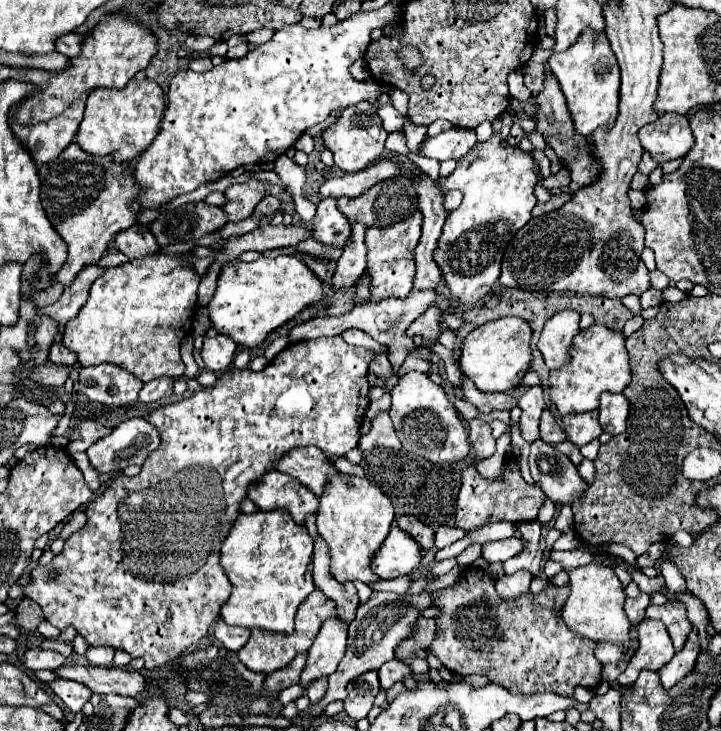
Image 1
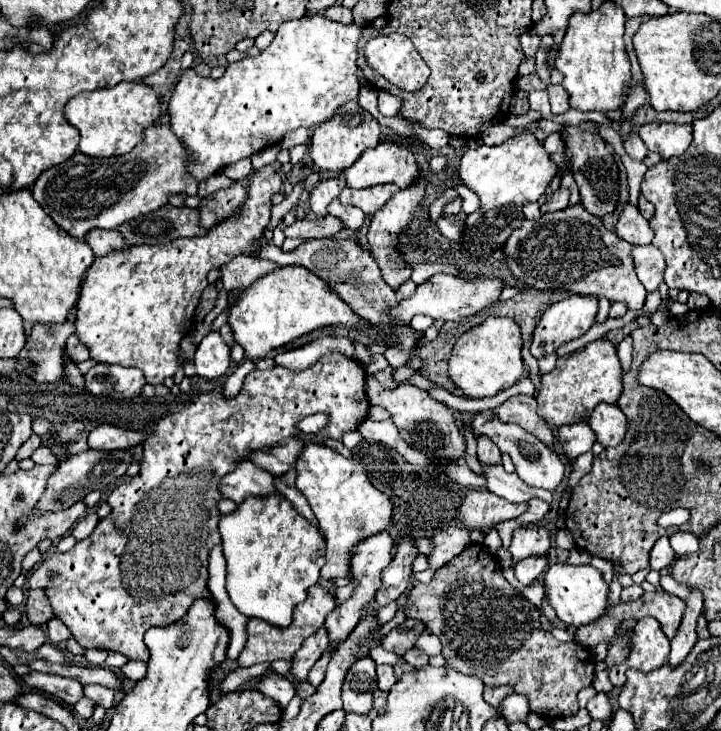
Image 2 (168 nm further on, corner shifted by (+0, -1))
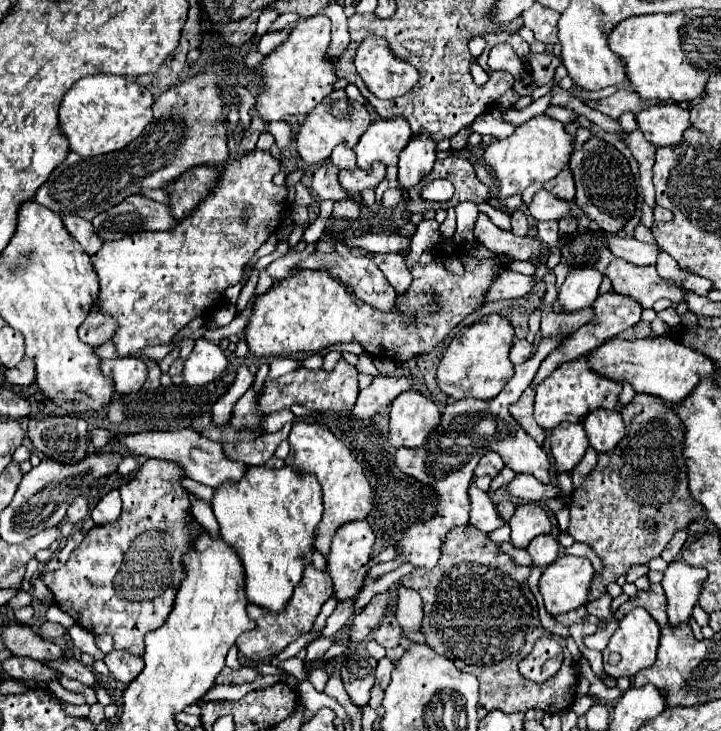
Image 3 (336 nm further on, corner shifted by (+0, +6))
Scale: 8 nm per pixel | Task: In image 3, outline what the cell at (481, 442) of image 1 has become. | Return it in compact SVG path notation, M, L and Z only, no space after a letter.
M484 453L482 455L482 459L480 459L480 463L478 463L478 467L476 467L476 477L480 477L480 475L490 475L490 477L496 477L498 473L500 473L500 469L504 467L504 461L500 459L500 455L498 453Z

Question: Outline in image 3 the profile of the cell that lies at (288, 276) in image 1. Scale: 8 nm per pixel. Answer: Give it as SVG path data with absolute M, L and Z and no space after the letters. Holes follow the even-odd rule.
M462 251L454 253L454 259L460 259L464 263L466 273L462 277L452 275L444 269L444 259L448 255L438 253L434 261L430 261L428 265L420 265L416 263L412 267L412 275L414 281L410 285L410 289L406 291L404 297L398 297L398 307L404 315L392 315L392 313L380 313L376 309L372 309L370 305L358 301L352 291L348 287L344 287L338 279L332 279L332 275L328 275L326 271L310 271L310 269L300 269L296 271L296 275L288 275L280 281L274 281L272 287L264 293L258 295L252 303L250 309L250 317L248 317L248 325L244 329L246 335L246 343L250 347L250 353L258 355L258 357L276 357L282 353L300 353L300 351L318 351L324 349L328 345L334 343L348 343L348 341L358 341L364 351L372 357L386 357L392 359L396 365L406 363L408 359L420 355L420 353L428 353L432 351L432 347L436 347L460 321L464 321L472 311L476 311L482 301L484 301L484 291L488 289L488 285L492 283L492 279L500 273L500 269L504 267L504 263L508 259L470 259L466 257ZM432 293L438 295L438 303L432 299ZM414 315L414 319L410 319Z

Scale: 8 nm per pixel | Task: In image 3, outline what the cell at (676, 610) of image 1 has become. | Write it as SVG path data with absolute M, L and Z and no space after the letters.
M652 585L648 591L638 591L638 595L634 599L630 599L630 603L622 605L618 611L622 611L622 615L632 607L644 607L660 627L668 625L668 615L666 615L666 595L662 591L660 585Z

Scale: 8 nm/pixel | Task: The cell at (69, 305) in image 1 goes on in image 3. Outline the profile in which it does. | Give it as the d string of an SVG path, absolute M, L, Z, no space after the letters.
M24 359L14 369L5 371L5 381L14 385L32 385L36 381L36 367L32 359Z

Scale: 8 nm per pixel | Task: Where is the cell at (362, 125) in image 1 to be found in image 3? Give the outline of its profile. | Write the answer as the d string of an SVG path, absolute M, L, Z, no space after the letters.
M338 89L332 95L328 95L328 99L324 99L324 103L320 103L320 107L316 107L316 111L308 113L306 121L302 123L302 127L296 135L296 149L306 163L322 165L330 159L336 145L356 147L356 143L360 141L362 133L368 129L370 123L372 121L370 121L368 109L364 105L352 101L344 89Z

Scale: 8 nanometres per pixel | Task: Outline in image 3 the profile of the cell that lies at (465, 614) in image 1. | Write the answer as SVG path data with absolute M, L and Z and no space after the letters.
M464 525L446 535L442 557L434 569L416 567L400 579L404 587L418 591L422 597L422 633L426 643L436 653L448 657L456 667L480 679L480 715L492 709L504 713L524 713L528 709L562 713L570 709L576 699L578 673L574 671L570 653L564 653L560 671L544 683L534 683L518 671L518 663L532 651L536 639L546 635L538 619L536 599L528 587L528 575L530 569L512 563L486 533Z

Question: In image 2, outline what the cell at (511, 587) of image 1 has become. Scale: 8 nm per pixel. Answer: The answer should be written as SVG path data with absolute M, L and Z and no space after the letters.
M532 556L532 558L520 560L514 568L514 574L520 580L520 584L530 586L536 578L540 578L540 574L546 570L546 566L548 566L546 556Z

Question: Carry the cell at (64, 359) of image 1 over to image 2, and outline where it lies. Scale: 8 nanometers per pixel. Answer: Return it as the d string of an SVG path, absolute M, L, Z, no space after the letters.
M72 334L66 342L66 348L68 348L68 356L74 360L74 362L82 362L82 360L88 360L90 354L88 354L88 348L80 344L80 340L76 338L76 334Z

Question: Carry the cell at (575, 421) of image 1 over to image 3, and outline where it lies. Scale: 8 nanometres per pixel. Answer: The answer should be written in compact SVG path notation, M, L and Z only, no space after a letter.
M560 423L556 429L552 429L550 449L558 473L570 471L574 465L578 465L588 449L588 437L582 423Z

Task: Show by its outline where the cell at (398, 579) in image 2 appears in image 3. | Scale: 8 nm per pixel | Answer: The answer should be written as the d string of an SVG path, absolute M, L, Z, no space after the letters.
M384 591L384 593L378 593L376 597L372 597L372 601L360 611L354 615L352 619L352 627L350 627L350 639L354 643L358 641L364 641L368 637L368 633L380 623L380 619L384 617L384 611L386 607L390 605L390 593Z

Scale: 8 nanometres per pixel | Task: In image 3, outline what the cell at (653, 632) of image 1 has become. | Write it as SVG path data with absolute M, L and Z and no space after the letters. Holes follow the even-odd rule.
M642 607L632 609L628 615L622 617L620 627L610 637L606 649L602 651L602 655L604 655L604 671L614 679L618 679L618 677L628 677L628 679L634 677L640 669L646 669L646 667L654 665L656 651L658 651L658 641L660 641L660 627L652 619L652 615ZM612 655L616 655L618 661L612 661Z

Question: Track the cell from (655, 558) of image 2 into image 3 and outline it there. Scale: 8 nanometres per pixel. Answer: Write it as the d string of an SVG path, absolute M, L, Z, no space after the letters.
M686 529L678 531L678 533L670 539L670 543L664 547L664 551L662 551L660 557L662 557L664 561L668 561L668 563L672 563L674 559L678 559L678 555L680 555L680 551L682 551L686 539L688 539L688 531L686 531Z

